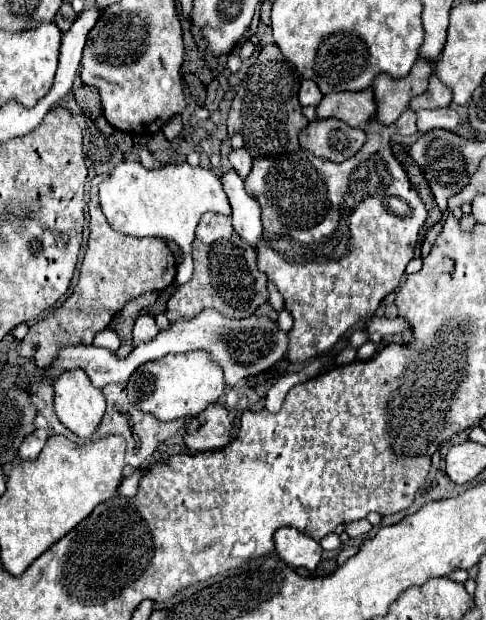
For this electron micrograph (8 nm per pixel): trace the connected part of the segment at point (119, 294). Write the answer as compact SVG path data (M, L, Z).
M95 176L91 180L91 190L89 190L89 242L87 242L87 250L85 250L85 258L81 264L81 274L75 286L75 292L59 306L53 310L53 314L47 314L43 318L43 322L35 322L33 326L29 326L27 336L21 340L17 354L21 358L33 360L39 368L47 368L53 358L57 358L61 348L67 346L91 346L93 338L97 332L105 330L109 326L109 322L113 320L113 316L127 304L127 300L139 298L145 292L161 292L167 286L173 284L175 280L175 260L171 250L167 248L167 244L158 238L129 238L125 234L115 234L115 230L111 230L111 226L107 224L105 214L99 208L99 198L97 198L97 188L101 184L103 176Z

